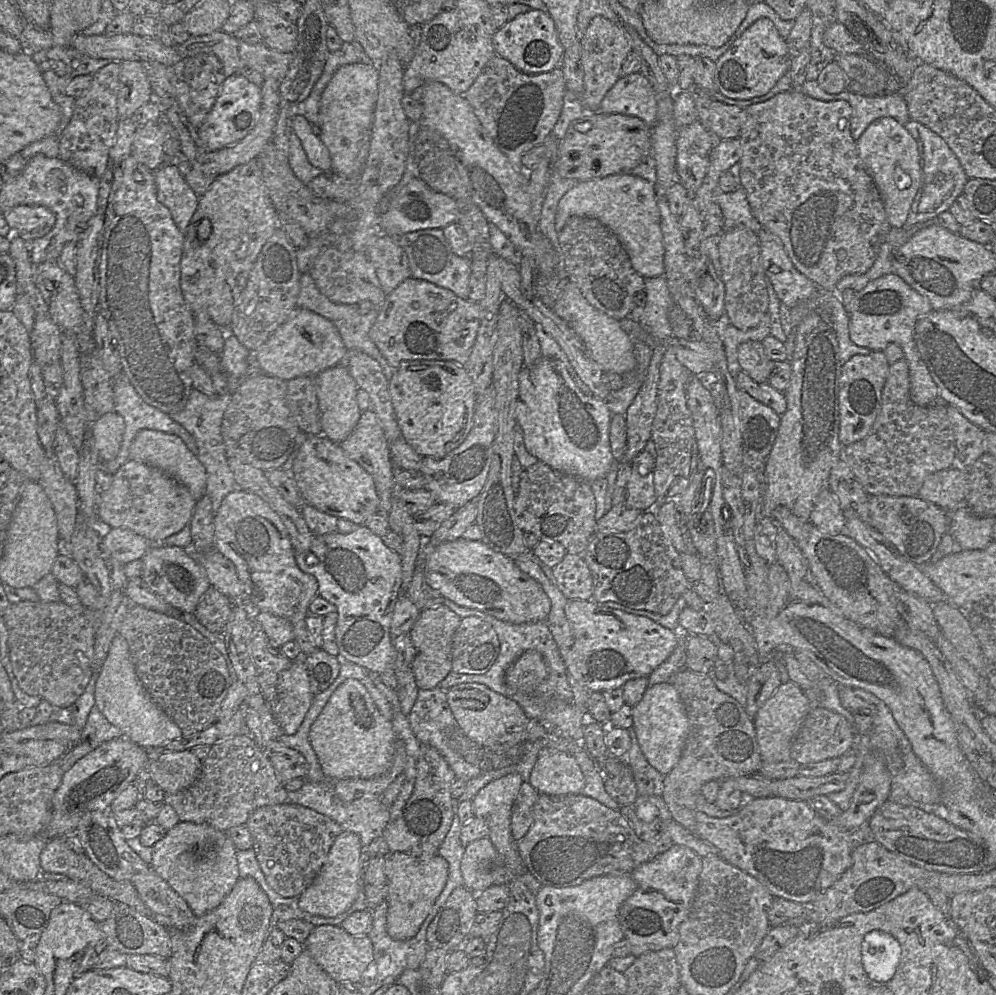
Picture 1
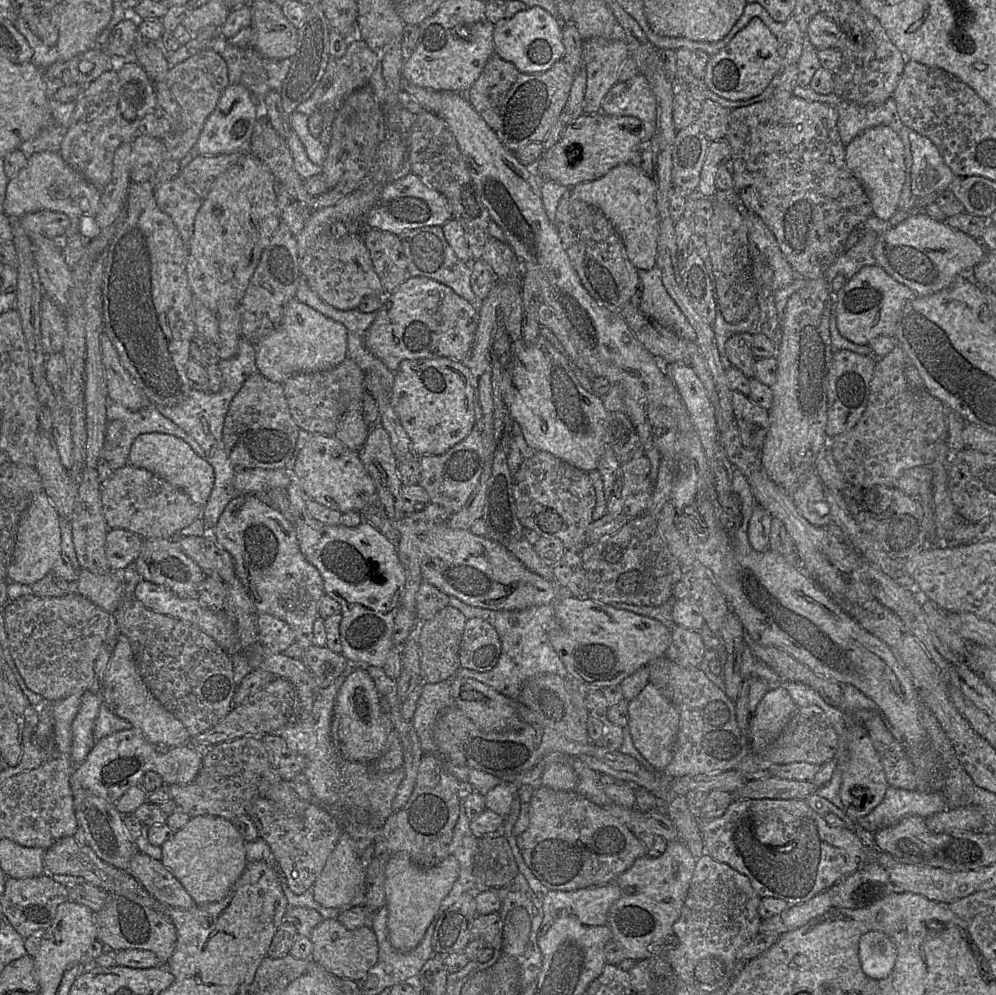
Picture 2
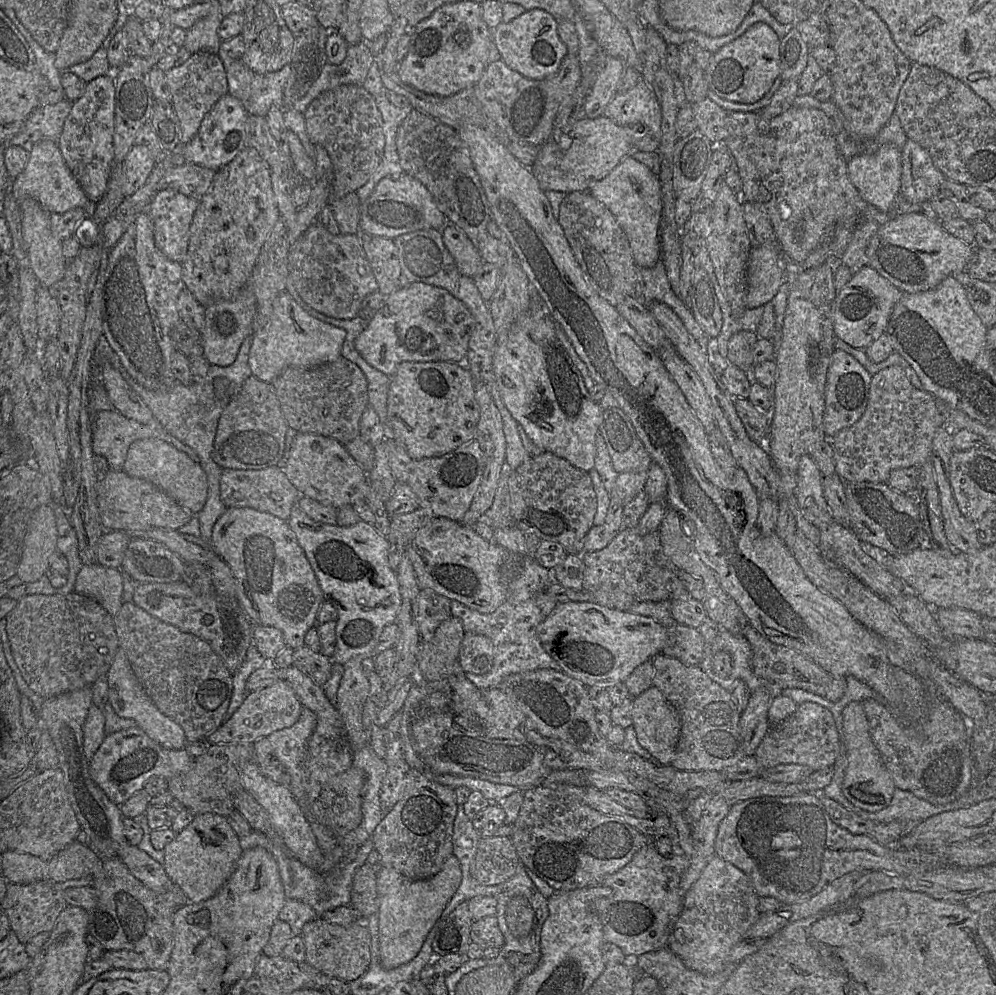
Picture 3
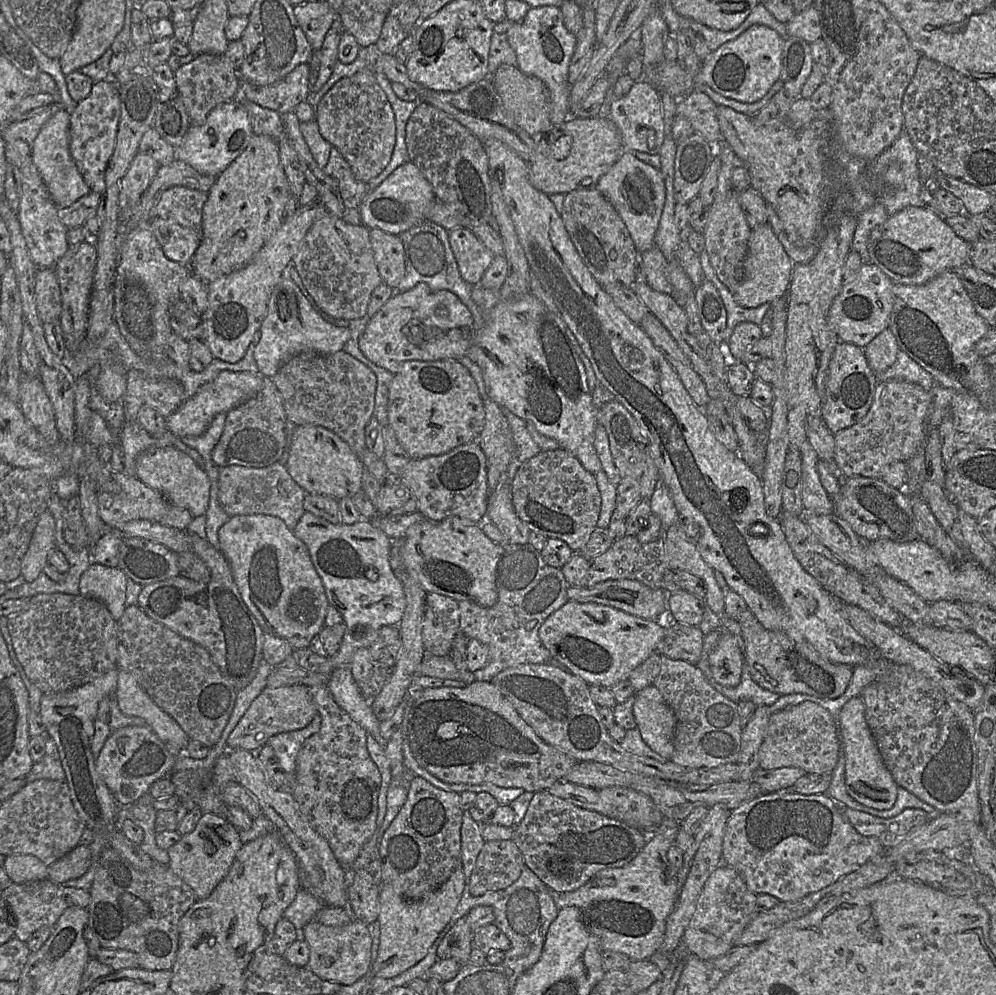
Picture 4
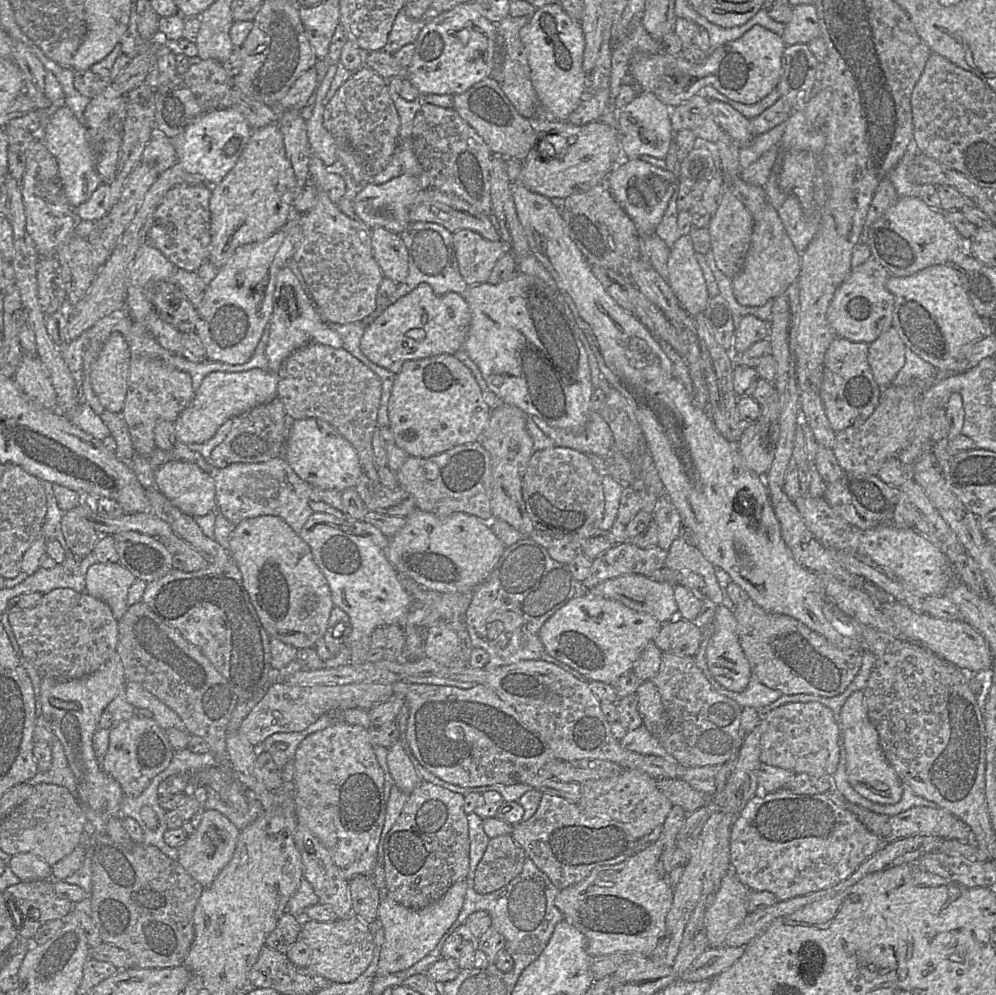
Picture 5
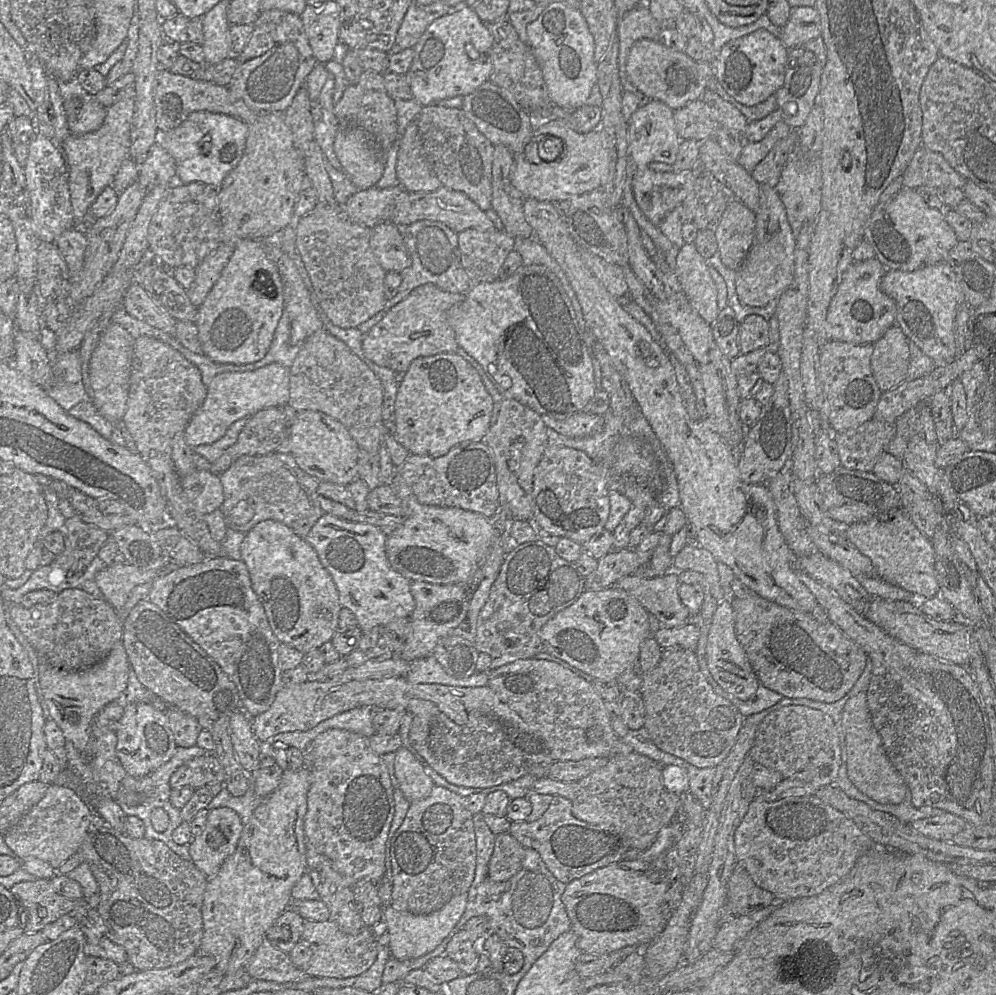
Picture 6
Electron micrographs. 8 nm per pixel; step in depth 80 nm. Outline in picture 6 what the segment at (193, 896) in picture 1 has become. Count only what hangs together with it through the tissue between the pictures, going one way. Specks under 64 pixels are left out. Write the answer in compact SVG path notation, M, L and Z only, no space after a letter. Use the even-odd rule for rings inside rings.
M231 808L208 812L203 832L189 843L191 861L208 879L217 874L224 861L236 850L243 825L240 816Z

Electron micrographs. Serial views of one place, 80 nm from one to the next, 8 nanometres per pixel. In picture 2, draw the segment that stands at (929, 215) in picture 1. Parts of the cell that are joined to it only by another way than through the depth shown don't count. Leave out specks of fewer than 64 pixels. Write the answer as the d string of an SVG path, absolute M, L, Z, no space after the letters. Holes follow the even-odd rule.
M910 128L909 131L913 209L917 213L924 213L924 208L934 203L940 193L948 190L957 177L945 163L938 147L928 137Z

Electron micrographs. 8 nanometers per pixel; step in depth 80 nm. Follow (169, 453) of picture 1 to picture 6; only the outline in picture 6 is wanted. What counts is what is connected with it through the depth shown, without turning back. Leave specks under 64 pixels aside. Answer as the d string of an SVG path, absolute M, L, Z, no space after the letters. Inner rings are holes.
M195 470L180 478L180 483L199 514L206 515L221 507L224 495L219 476L210 471Z

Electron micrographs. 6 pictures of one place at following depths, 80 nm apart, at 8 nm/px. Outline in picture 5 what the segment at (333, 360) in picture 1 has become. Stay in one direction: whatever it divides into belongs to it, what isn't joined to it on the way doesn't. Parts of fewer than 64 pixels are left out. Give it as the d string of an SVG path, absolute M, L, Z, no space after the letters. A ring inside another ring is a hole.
M284 266L277 275L273 293L273 311L268 328L269 338L265 355L268 370L275 373L291 353L309 343L319 343L337 349L343 346L340 335L324 323L316 306L310 303L301 284L288 266Z

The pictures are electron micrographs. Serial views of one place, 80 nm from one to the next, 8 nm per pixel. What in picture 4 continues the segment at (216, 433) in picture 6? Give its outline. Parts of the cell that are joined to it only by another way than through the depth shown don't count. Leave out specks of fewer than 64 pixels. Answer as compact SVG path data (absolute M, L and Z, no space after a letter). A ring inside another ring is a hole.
M231 371L220 372L215 379L204 384L193 397L185 400L175 412L173 412L168 418L166 418L168 430L179 438L185 436L202 435L218 414L228 413L233 408L254 397L262 389L265 378L266 377L264 377L260 373Z

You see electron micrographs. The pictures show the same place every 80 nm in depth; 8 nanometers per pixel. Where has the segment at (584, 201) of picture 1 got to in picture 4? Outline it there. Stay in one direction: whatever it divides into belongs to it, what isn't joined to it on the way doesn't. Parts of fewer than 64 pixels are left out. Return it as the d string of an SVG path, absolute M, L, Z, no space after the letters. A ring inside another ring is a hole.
M623 151L617 162L597 182L595 188L614 206L625 223L639 254L651 249L662 215L666 190L660 170L644 163L629 151Z

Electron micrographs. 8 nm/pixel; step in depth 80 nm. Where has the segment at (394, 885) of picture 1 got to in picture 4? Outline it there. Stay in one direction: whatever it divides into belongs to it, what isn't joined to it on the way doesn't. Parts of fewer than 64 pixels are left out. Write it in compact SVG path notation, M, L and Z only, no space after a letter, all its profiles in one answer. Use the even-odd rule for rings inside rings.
M462 868L456 869L450 878L437 890L418 901L409 901L400 896L387 883L379 887L380 943L372 975L380 978L393 978L421 961L450 922L461 900L465 886Z

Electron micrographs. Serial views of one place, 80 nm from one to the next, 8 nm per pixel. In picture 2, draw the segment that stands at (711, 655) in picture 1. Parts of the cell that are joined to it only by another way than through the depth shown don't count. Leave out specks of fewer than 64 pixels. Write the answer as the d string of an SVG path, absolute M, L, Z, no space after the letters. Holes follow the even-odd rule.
M675 625L671 629L671 645L666 657L686 668L699 668L707 648L699 631Z

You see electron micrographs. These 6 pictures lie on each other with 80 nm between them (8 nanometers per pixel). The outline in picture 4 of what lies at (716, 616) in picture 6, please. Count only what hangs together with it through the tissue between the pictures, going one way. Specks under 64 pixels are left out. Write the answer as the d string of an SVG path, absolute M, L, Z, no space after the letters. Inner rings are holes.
M723 631L709 656L714 679L723 686L735 687L740 683L745 662L741 636Z

